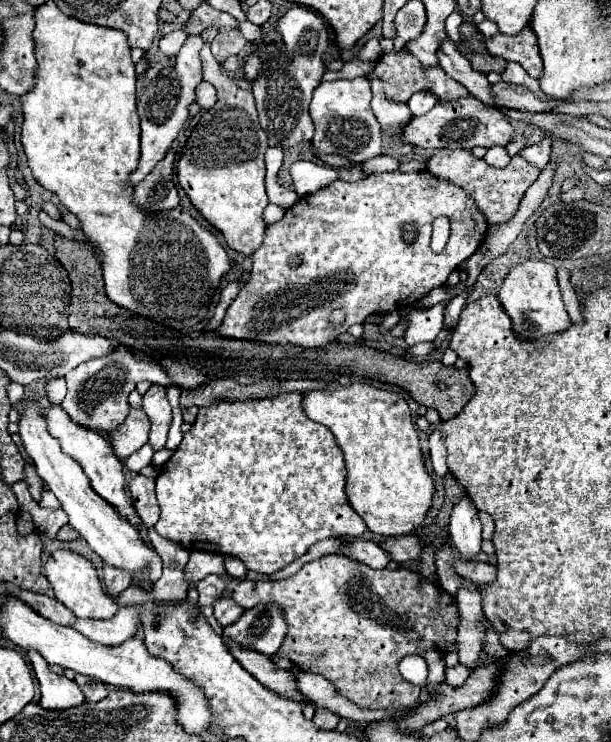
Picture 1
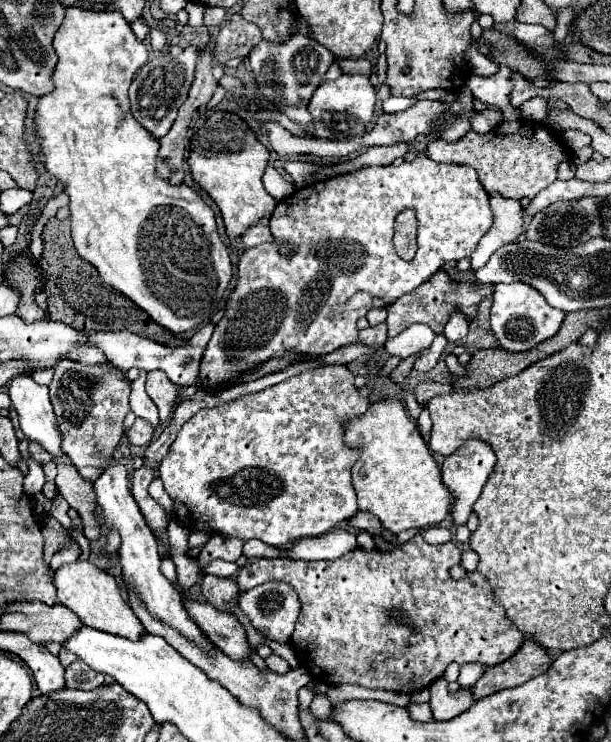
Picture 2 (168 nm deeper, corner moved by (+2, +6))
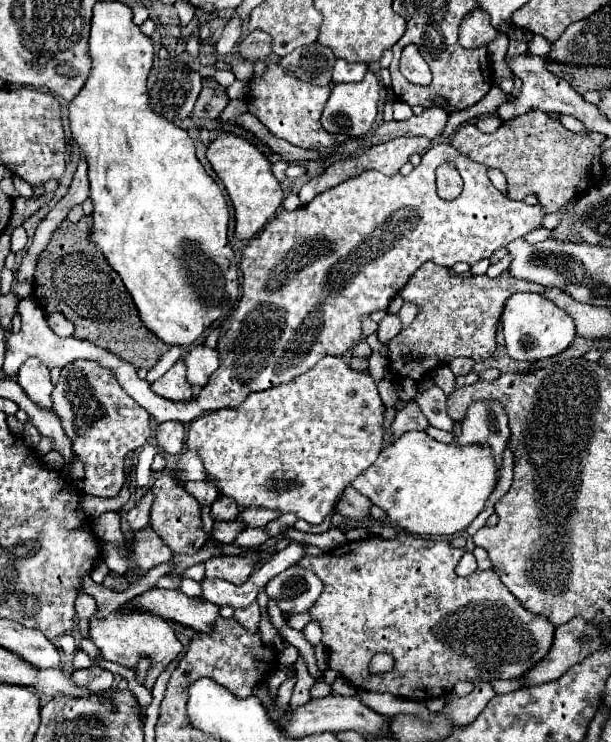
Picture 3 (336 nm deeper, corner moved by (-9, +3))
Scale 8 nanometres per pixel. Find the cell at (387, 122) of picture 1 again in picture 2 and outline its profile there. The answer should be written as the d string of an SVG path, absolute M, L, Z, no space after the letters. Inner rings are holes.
M358 58L358 60L338 60L340 66L342 66L342 72L346 74L360 74L360 76L366 76L370 78L372 76L372 64L364 58Z

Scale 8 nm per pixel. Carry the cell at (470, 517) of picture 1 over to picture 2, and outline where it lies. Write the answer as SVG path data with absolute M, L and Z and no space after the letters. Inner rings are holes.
M473 438L460 448L460 452L444 458L442 482L454 498L454 502L452 502L452 520L454 520L456 526L462 526L462 524L468 522L468 516L472 514L472 506L478 500L478 496L482 492L482 486L486 484L494 462L496 462L496 456L492 454L492 448L486 442L480 442L480 440Z

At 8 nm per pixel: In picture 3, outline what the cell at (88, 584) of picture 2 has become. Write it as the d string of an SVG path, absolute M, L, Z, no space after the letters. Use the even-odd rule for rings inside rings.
M115 611L107 619L97 619L93 615L89 619L89 625L91 625L89 627L91 641L99 647L103 659L119 663L127 669L135 669L135 665L143 657L147 657L151 661L151 669L149 669L147 679L145 679L145 687L149 691L153 691L153 685L155 685L157 677L183 653L183 645L175 637L173 627L167 621L163 621L161 617L155 617L151 613L121 613L121 611Z

